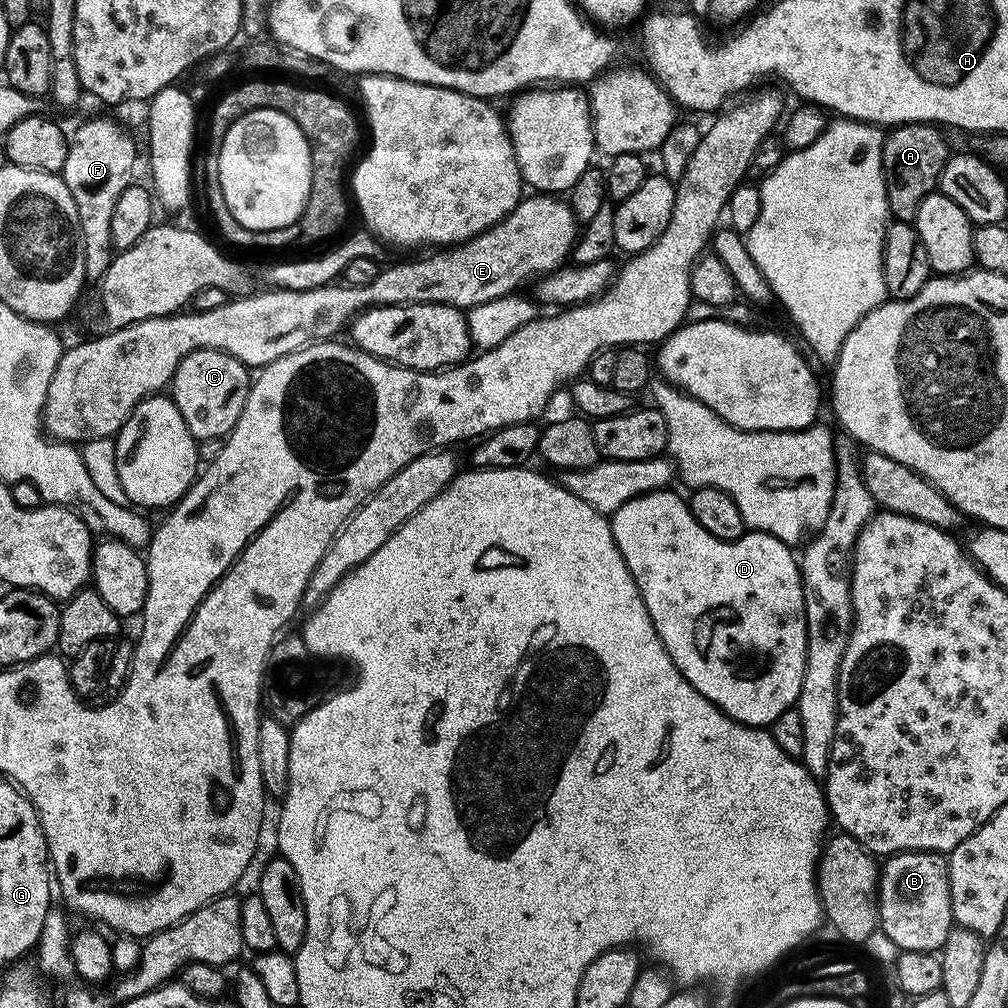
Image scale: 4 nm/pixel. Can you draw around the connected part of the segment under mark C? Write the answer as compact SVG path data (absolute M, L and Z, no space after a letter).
M203 348L186 354L186 358L178 362L178 370L174 370L172 375L170 395L178 406L178 414L182 414L182 422L186 422L197 442L220 442L234 430L246 406L249 387L250 369L247 364L238 362L238 358L222 350Z

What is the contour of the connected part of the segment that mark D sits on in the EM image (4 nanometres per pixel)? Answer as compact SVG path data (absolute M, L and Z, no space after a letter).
M661 490L659 492L647 492L638 498L630 498L630 502L626 502L626 506L618 506L618 510L612 513L610 517L612 533L614 534L614 542L618 546L618 550L622 554L622 558L626 562L626 566L634 578L634 582L642 594L642 602L650 614L650 622L654 622L654 630L658 634L658 638L662 638L662 646L666 646L666 654L670 654L670 658L674 662L674 666L678 666L678 670L686 678L686 682L690 682L690 686L694 686L694 690L698 690L698 694L702 694L710 702L714 702L714 706L718 706L722 709L730 719L737 720L740 724L749 724L751 728L764 728L765 726L770 726L783 711L791 709L793 705L795 705L796 699L799 698L800 691L802 690L802 678L804 677L804 671L806 670L808 631L806 630L806 610L804 609L804 587L800 581L800 566L797 557L794 555L793 549L789 547L789 545L783 544L778 538L774 538L765 532L748 530L745 531L743 536L739 536L736 540L719 540L710 534L706 534L706 530L702 530L702 526L698 526L698 522L694 518L694 514L690 514L687 499L685 499L683 495L680 497L678 493L672 491L673 490Z

